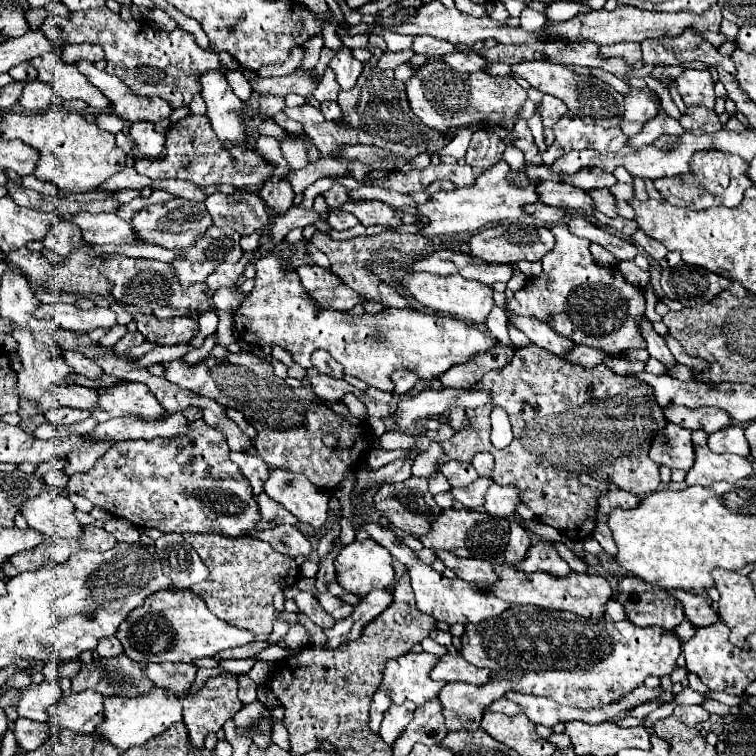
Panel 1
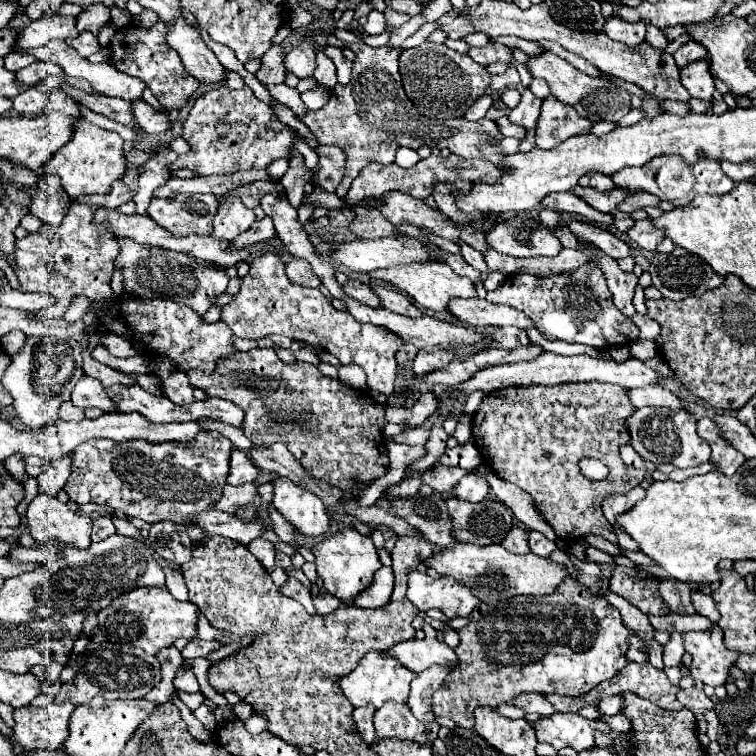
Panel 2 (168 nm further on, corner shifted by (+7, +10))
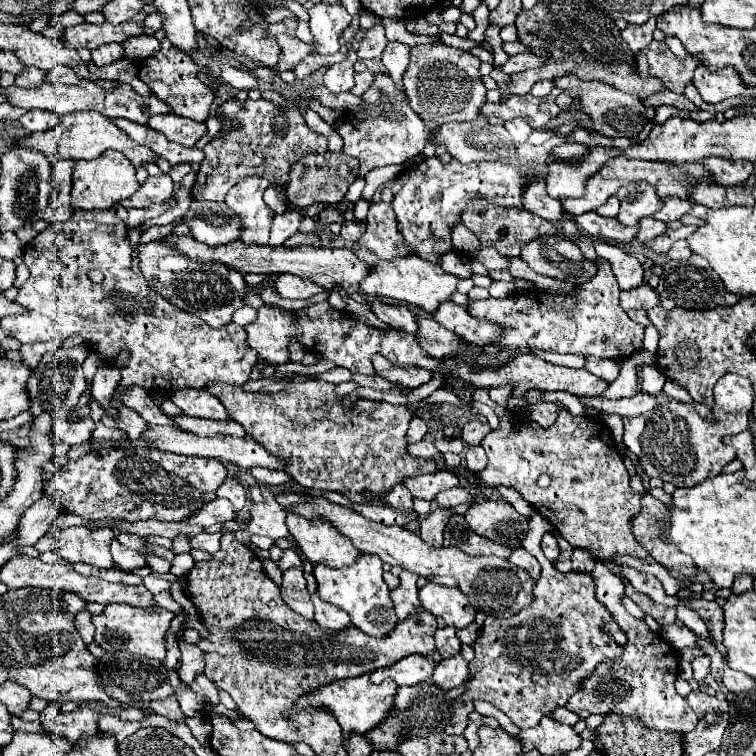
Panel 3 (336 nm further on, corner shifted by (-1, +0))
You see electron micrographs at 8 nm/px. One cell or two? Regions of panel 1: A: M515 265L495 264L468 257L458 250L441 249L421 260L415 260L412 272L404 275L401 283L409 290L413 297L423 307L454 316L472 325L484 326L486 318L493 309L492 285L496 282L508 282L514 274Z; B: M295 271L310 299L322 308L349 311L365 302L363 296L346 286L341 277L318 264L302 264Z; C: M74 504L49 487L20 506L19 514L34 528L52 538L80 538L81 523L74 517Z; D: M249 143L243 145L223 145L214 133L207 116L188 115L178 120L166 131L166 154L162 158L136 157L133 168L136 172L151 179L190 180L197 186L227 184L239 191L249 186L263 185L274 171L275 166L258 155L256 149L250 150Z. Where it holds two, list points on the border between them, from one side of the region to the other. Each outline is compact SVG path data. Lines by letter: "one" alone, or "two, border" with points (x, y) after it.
A: two, border (412, 272), (458, 273), (468, 279), (481, 281), (490, 287)
B: two, border (342, 283), (333, 289), (319, 288), (307, 291)
C: one
D: one

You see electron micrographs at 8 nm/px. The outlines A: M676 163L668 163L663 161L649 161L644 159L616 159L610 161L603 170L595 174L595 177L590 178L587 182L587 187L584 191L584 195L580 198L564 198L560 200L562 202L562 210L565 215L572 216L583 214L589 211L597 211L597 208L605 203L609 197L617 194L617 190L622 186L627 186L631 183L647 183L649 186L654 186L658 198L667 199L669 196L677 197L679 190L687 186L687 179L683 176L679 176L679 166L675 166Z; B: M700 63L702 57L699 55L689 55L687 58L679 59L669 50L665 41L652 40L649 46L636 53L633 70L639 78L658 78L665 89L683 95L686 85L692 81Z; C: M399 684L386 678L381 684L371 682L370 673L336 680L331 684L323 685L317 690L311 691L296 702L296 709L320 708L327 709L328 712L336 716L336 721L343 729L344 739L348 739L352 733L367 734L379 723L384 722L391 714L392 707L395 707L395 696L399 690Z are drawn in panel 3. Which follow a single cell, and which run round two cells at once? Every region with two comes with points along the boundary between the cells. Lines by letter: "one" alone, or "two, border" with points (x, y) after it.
A: one
B: one
C: one

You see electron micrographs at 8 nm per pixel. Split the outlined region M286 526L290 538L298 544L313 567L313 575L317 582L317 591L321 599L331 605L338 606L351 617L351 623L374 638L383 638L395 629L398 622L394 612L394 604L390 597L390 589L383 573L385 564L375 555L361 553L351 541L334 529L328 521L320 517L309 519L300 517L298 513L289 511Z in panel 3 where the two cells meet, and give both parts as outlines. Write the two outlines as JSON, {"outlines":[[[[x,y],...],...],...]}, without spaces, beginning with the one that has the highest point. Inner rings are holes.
{"outlines":[[[[289,511],[286,526],[290,538],[298,544],[312,565],[342,568],[353,564],[362,554],[351,541],[320,517],[309,519]]],[[[362,553],[353,564],[342,568],[318,564],[313,567],[313,575],[317,582],[317,591],[321,599],[331,605],[338,606],[351,617],[351,623],[374,638],[383,638],[395,629],[398,622],[394,612],[394,604],[390,597],[390,589],[383,573],[385,564],[375,555]]]]}

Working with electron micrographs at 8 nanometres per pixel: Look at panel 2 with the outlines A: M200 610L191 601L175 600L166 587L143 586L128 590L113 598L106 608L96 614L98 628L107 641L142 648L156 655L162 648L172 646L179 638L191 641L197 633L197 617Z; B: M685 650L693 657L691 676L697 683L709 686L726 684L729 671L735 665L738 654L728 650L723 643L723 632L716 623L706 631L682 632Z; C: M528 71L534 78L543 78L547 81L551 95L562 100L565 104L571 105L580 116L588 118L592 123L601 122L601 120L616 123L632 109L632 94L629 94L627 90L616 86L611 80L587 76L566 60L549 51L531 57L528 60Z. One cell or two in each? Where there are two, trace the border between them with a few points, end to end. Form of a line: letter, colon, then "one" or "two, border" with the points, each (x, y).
A: one
B: one
C: one

